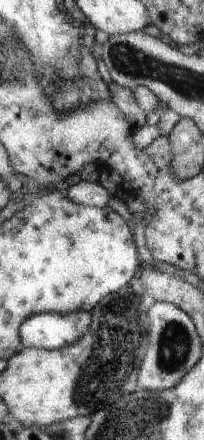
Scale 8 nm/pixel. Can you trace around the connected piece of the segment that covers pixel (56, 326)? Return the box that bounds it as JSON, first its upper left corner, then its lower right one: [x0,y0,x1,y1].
[22,311,93,350]

